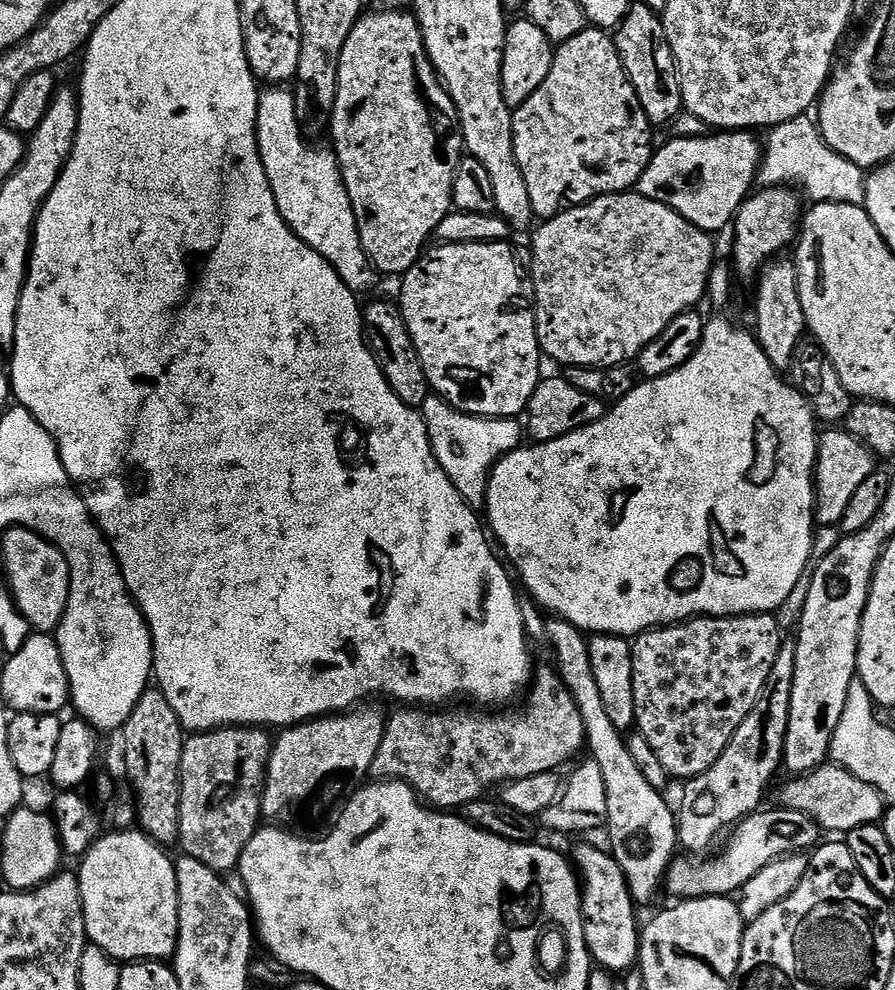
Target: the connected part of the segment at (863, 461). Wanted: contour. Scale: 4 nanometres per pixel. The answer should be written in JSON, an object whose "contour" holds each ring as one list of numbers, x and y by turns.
{"contour":[[836,426,824,431,819,433,816,445,816,523,821,529,835,529,842,522,842,513,846,511,846,506,850,506,850,498,854,498,858,486,862,486,862,482,877,471,878,460,849,432]]}

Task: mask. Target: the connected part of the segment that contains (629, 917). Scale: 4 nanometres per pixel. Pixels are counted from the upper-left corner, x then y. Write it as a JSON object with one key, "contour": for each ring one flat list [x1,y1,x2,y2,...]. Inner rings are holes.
{"contour":[[580,844,577,846,573,852,570,852,571,859,574,861,574,867,580,878,580,905,584,911,584,941,588,943,588,954,592,957,593,961,599,967,605,968,607,972,613,974,625,974,637,967,638,961,640,959,640,933,642,931,641,925,638,923,636,925,636,911,638,911,637,905,634,903,630,890,628,889,628,879,626,874,622,874,622,866,618,866,618,862,612,857,611,851,605,850,604,852,600,848,595,848,592,844]]}

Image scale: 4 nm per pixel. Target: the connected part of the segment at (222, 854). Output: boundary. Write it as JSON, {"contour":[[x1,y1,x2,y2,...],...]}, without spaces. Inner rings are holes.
{"contour":[[259,726,215,728,213,732,197,732,185,739,184,749,182,750,182,762,180,763,180,839,178,841,179,847,184,847,182,849,183,855,190,858,198,858,198,862,202,862,202,866,210,866,210,870,221,874,227,874,239,869,242,850,246,850,246,842,250,842,250,838,262,824,264,779,268,777,268,759,272,753,273,743,273,737]]}

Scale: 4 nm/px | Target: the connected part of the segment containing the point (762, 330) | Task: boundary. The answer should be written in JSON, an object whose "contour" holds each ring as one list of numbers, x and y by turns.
{"contour":[[777,258,759,273,760,285,756,288,756,328,754,335,759,340,766,358,776,368,791,369,796,353,806,336,808,323,802,310,802,298,798,294,798,274,795,259]]}

